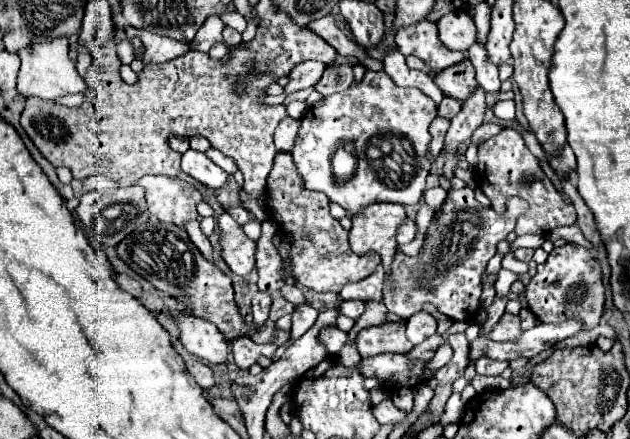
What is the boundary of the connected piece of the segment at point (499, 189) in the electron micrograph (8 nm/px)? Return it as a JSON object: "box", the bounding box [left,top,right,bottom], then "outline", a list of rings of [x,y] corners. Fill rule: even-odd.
{"box":[476,128,576,236],"outline":[[[504,128],[500,134],[492,136],[484,144],[478,146],[478,158],[480,158],[480,170],[476,170],[476,184],[480,190],[490,198],[492,208],[502,214],[502,206],[508,196],[522,196],[530,204],[530,212],[520,216],[516,222],[516,234],[540,234],[546,236],[550,230],[558,226],[568,226],[576,222],[574,206],[564,202],[562,196],[556,192],[554,184],[546,178],[544,170],[540,168],[540,162],[532,152],[526,148],[526,142],[520,132],[514,128]]]}

